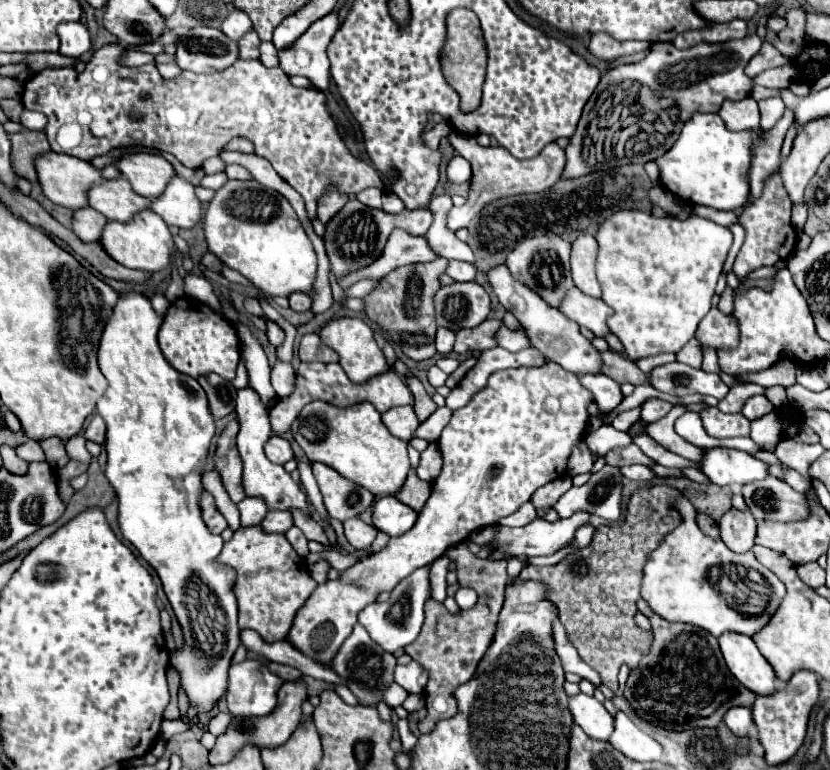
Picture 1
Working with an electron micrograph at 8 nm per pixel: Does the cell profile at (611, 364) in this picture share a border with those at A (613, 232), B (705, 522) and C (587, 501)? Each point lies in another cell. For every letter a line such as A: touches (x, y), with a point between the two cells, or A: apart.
A: touches (629, 358)
B: apart
C: apart

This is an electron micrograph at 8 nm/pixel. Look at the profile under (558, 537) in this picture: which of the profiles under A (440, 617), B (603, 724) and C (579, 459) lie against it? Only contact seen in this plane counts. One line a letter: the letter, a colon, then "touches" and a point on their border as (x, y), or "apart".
A: touches (497, 560)
B: apart
C: apart

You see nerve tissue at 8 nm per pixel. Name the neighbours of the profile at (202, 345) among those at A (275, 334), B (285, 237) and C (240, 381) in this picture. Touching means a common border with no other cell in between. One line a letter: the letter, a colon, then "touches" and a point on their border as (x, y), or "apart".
A: apart
B: apart
C: touches (237, 365)

